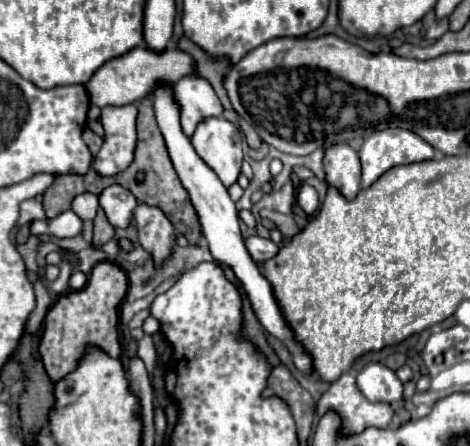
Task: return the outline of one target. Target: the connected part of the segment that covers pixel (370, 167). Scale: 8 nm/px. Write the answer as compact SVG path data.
M381 130L371 134L359 150L363 164L363 188L369 188L381 174L399 164L431 160L435 150L411 130Z

